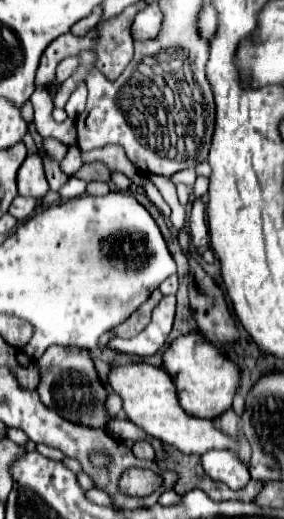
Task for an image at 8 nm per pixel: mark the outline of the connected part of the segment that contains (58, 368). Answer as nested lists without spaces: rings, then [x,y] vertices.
[[[51,346],[45,350],[45,354],[39,358],[41,368],[41,382],[37,386],[37,392],[41,396],[41,402],[55,410],[65,420],[71,420],[73,424],[89,426],[89,428],[105,428],[111,416],[105,410],[107,402],[107,390],[101,382],[93,358],[87,350],[81,348],[63,348],[63,346]]]

